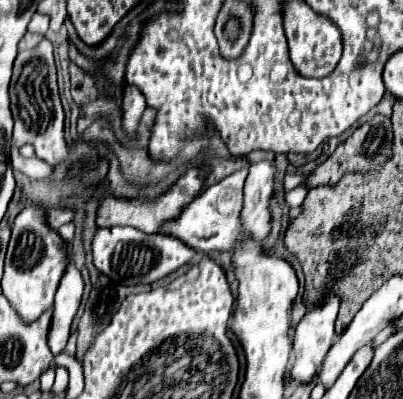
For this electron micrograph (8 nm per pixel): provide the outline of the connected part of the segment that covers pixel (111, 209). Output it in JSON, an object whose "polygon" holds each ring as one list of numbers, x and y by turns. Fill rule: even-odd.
{"polygon":[[191,170,183,178,179,178,177,184,167,194,163,194,155,202,147,202,147,200,123,200,123,198,107,196,107,198,103,198,103,204,101,204,99,212,97,212,97,224,101,228,105,228,105,226,137,226,139,230,143,230,147,234,159,232,161,222,165,222,169,218,175,218,201,192,201,184,203,184,203,174]]}

